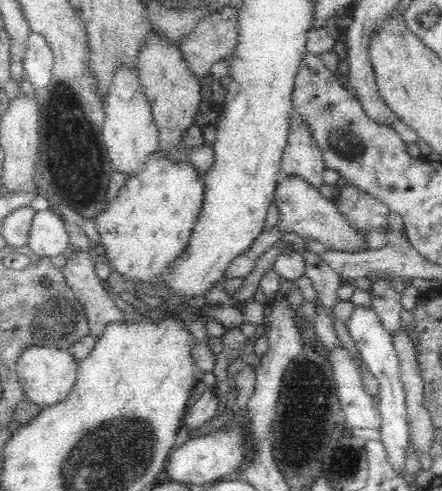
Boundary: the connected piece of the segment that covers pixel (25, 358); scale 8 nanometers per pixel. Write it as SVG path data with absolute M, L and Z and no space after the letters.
M28 346L17 360L15 368L17 381L22 387L25 398L40 408L53 406L64 400L72 390L77 379L79 364L71 350L48 346Z

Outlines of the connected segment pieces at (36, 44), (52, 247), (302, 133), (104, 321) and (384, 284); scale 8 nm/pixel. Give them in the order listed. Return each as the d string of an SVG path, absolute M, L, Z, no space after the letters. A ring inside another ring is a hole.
M30 32L23 54L23 74L38 90L47 88L51 79L53 56L46 39L41 34Z
M50 210L39 211L34 216L27 246L35 255L56 258L69 250L69 237L64 220Z
M298 113L292 115L280 164L281 177L300 176L319 189L323 185L324 170L325 162L310 127Z
M72 251L73 259L62 268L63 276L72 294L84 307L90 336L100 338L104 329L112 323L125 320L123 312L118 310L116 301L110 299L104 284L95 274L93 253Z
M388 279L372 280L370 296L371 307L380 318L382 326L385 326L386 332L394 338L404 324L400 320L400 313L403 311L400 293L392 289L392 283Z

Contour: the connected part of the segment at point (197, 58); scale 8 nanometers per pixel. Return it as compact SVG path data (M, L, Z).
M226 6L216 13L203 18L196 28L178 43L184 63L188 63L188 69L198 78L204 78L210 73L210 68L218 61L231 58L235 49L238 33L237 20L240 10Z

